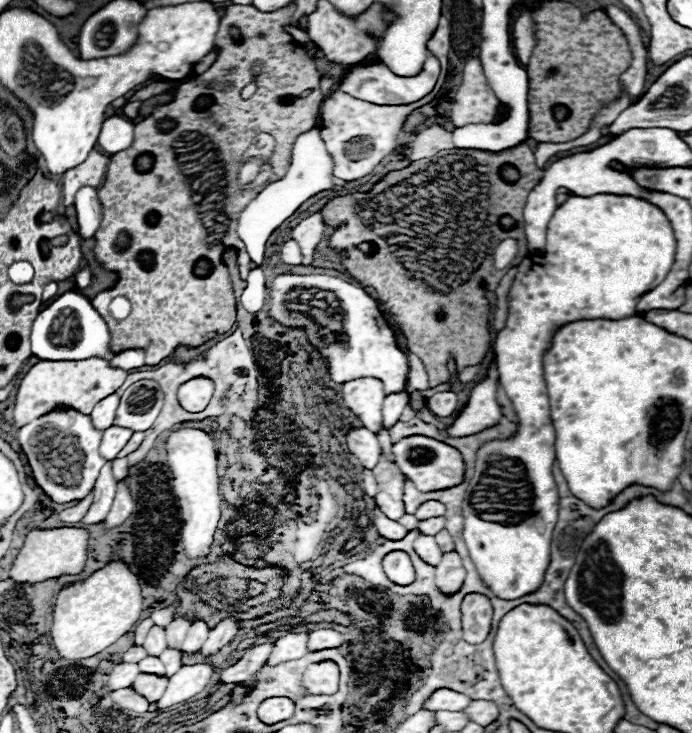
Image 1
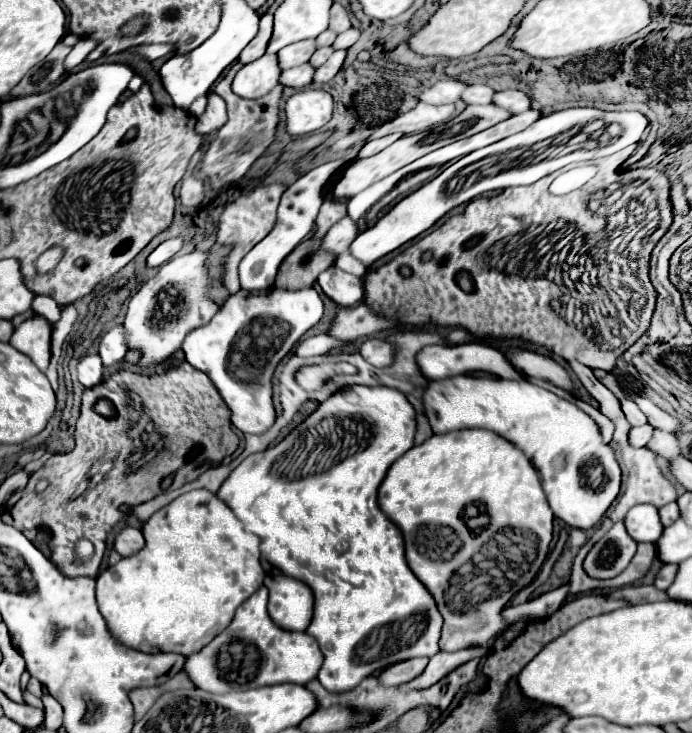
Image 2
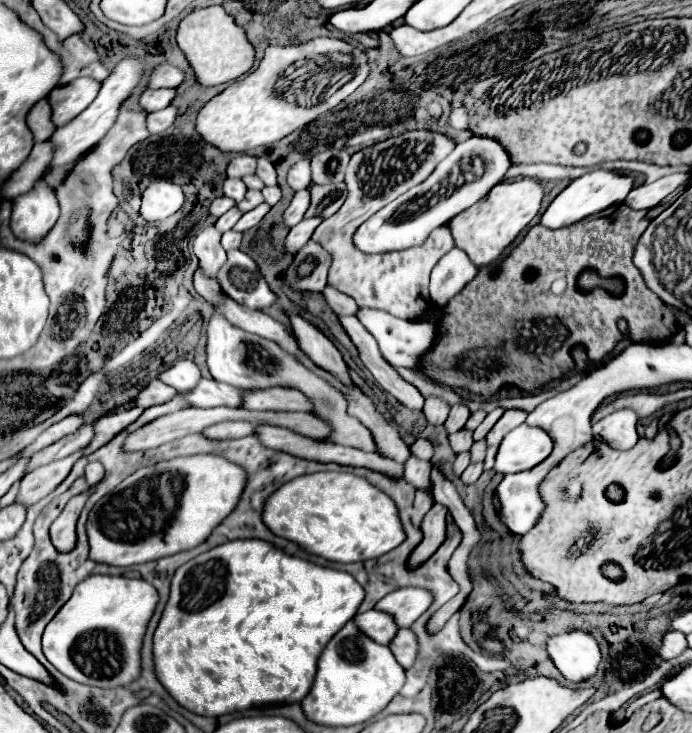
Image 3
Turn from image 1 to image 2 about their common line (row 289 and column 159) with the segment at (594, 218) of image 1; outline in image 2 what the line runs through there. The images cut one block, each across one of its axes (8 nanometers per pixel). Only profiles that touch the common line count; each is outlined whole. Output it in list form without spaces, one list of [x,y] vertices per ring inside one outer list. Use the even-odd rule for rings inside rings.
[[[192,490],[168,506],[158,510],[142,526],[146,546],[134,556],[122,558],[118,564],[98,574],[96,602],[110,634],[124,646],[144,654],[176,652],[184,658],[200,652],[210,644],[234,618],[238,606],[250,598],[264,582],[260,564],[260,540],[246,532],[244,524],[230,508],[208,490]]]

